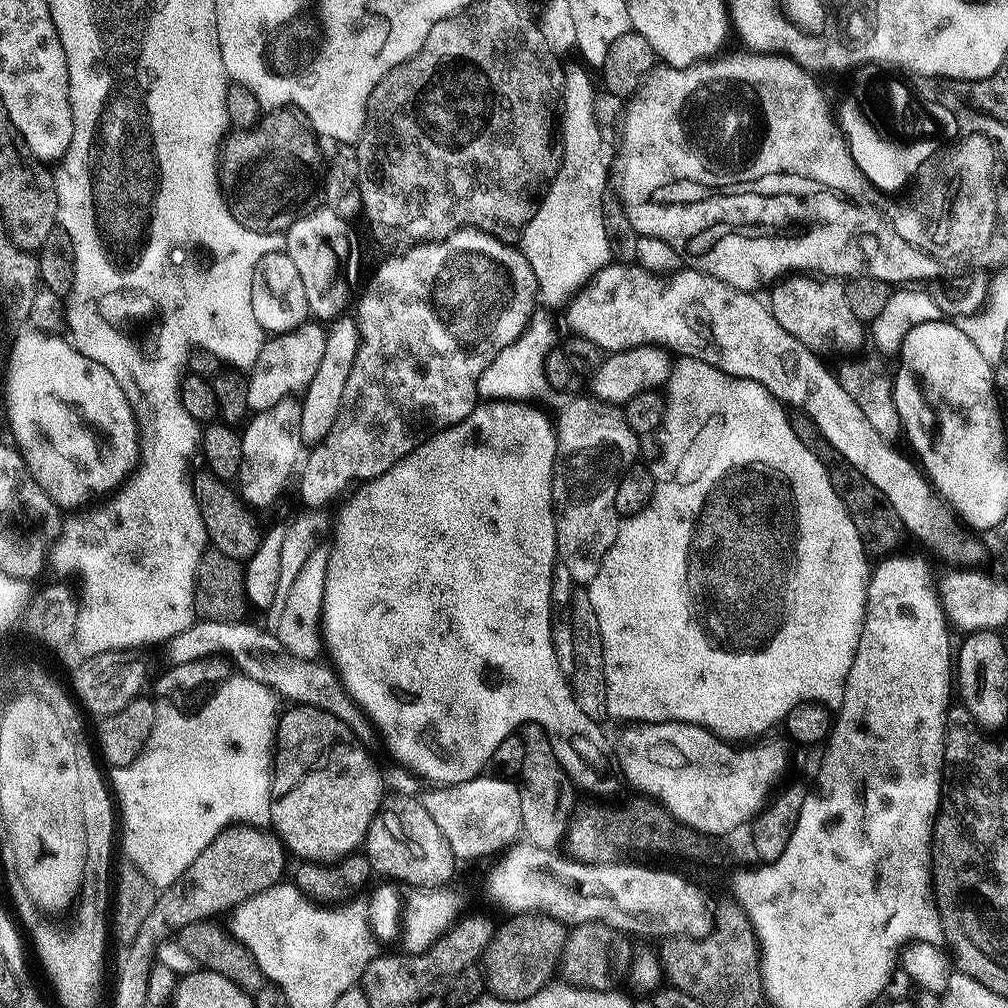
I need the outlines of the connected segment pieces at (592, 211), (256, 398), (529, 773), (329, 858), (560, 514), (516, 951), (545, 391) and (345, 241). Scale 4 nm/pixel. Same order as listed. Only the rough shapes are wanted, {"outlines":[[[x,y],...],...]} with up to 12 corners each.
{"outlines":[[[548,188],[523,225],[539,291],[563,305],[613,261],[601,202]],[[305,322],[265,339],[246,376],[265,412],[312,383],[326,328]],[[542,726],[522,735],[518,777],[527,843],[556,850],[578,789]],[[332,712],[276,725],[270,828],[331,864],[363,845],[386,795]],[[623,407],[555,413],[556,554],[577,585],[604,564],[641,437]],[[512,914],[482,957],[487,991],[525,1000],[557,975],[569,929]],[[533,319],[476,383],[488,402],[554,396],[544,362],[556,332]],[[328,206],[296,218],[288,257],[309,313],[331,322],[360,276],[352,227]]]}

